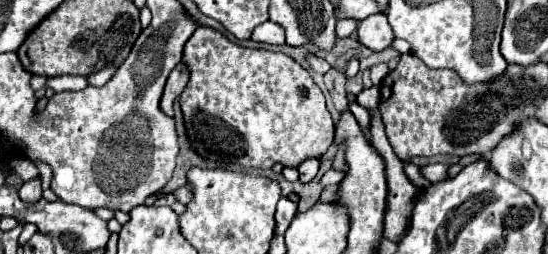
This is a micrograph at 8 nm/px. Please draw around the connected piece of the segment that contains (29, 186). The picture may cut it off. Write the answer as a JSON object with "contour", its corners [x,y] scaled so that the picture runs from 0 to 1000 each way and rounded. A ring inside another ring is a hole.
{"contour":[[[66,697],[66,705],[55,705],[47,713],[40,736],[36,736],[36,776],[40,791],[47,799],[62,799],[77,776],[77,697]]]}

